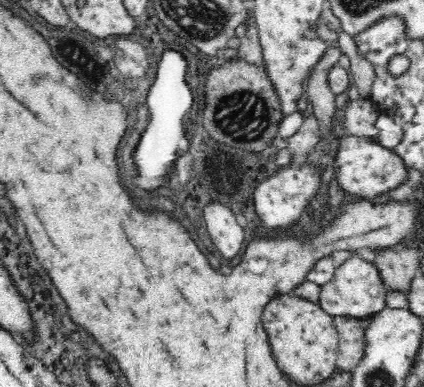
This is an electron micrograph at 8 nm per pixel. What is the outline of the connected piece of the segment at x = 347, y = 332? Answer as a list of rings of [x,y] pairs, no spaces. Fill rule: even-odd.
[[[334,317],[339,334],[337,367],[351,371],[360,364],[364,354],[364,328],[356,318]]]

